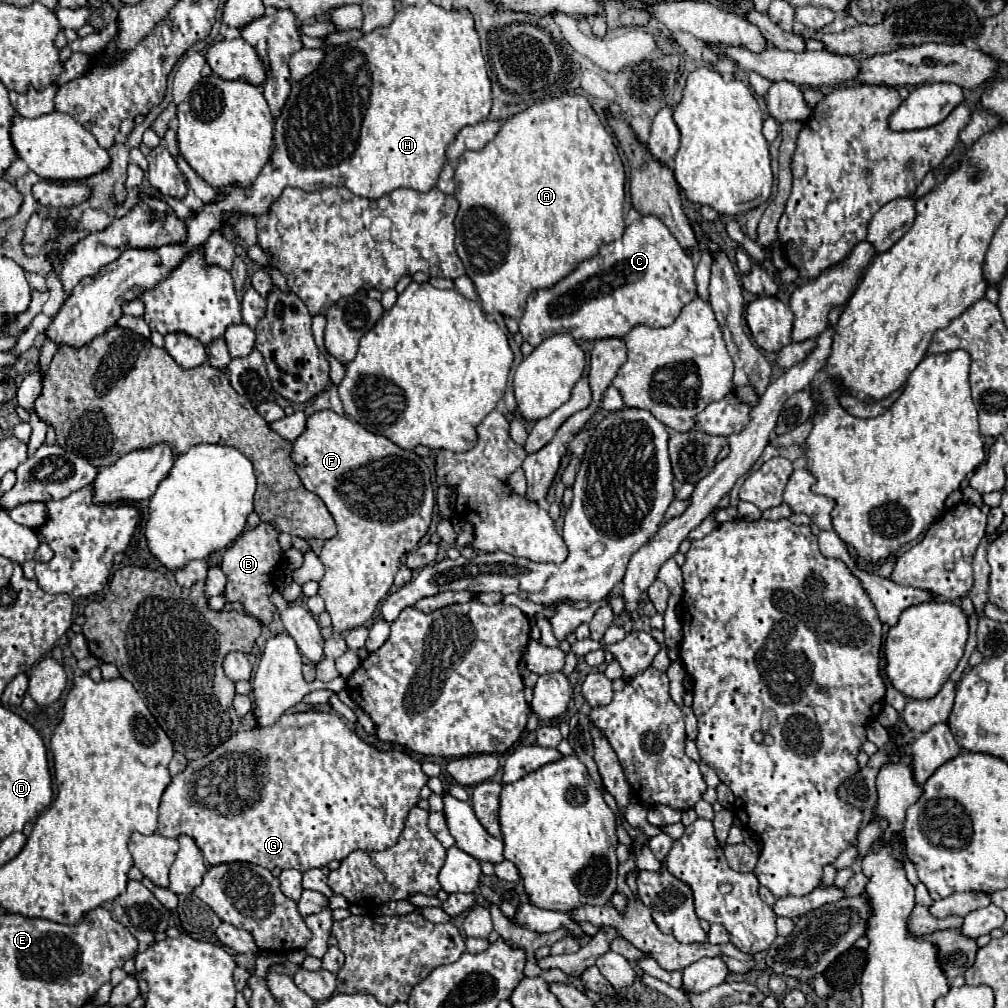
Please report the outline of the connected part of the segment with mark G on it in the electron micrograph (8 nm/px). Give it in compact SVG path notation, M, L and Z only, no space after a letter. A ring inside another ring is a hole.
M310 708L306 712L294 712L294 714L282 714L274 726L254 726L250 730L236 732L230 736L224 744L220 744L216 750L206 754L204 758L188 762L186 770L176 774L162 796L160 806L160 820L158 820L158 834L166 838L178 838L180 834L186 834L194 838L196 846L200 848L204 856L204 864L208 868L224 864L224 862L250 862L260 864L268 870L278 868L296 868L300 872L312 870L312 868L324 868L332 860L344 860L354 850L386 850L392 848L398 842L398 836L404 828L406 816L412 806L420 800L422 786L428 784L428 776L422 772L422 766L418 760L412 760L402 750L380 750L374 744L368 744L360 740L338 714L334 712L322 712L316 708Z

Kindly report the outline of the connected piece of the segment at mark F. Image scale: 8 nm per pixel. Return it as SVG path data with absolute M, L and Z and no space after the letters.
M320 410L308 418L304 434L294 442L292 458L306 490L322 498L338 526L338 534L326 540L320 552L320 562L324 564L326 572L318 588L318 594L326 602L326 612L332 618L332 636L324 642L324 658L316 664L316 680L330 682L338 676L334 666L336 658L340 658L346 650L342 632L362 626L368 618L372 618L380 600L390 592L394 574L400 568L400 558L416 548L416 544L428 532L432 520L434 488L428 466L414 450L402 450L386 436L372 434L356 420L338 416L332 410Z

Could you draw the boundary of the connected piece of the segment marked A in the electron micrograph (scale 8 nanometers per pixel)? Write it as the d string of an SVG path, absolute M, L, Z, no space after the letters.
M562 94L546 102L536 102L530 108L514 114L508 122L504 122L496 138L488 142L480 152L464 152L458 158L458 166L456 166L456 192L458 192L456 200L460 202L460 210L456 214L456 250L466 268L468 278L476 286L484 312L500 312L504 316L520 318L524 314L524 302L530 296L530 292L554 286L560 278L568 276L580 262L596 256L602 244L614 242L624 234L624 216L622 216L624 166L612 142L612 136L606 132L606 128L600 122L600 116L594 112L590 102L580 94Z

